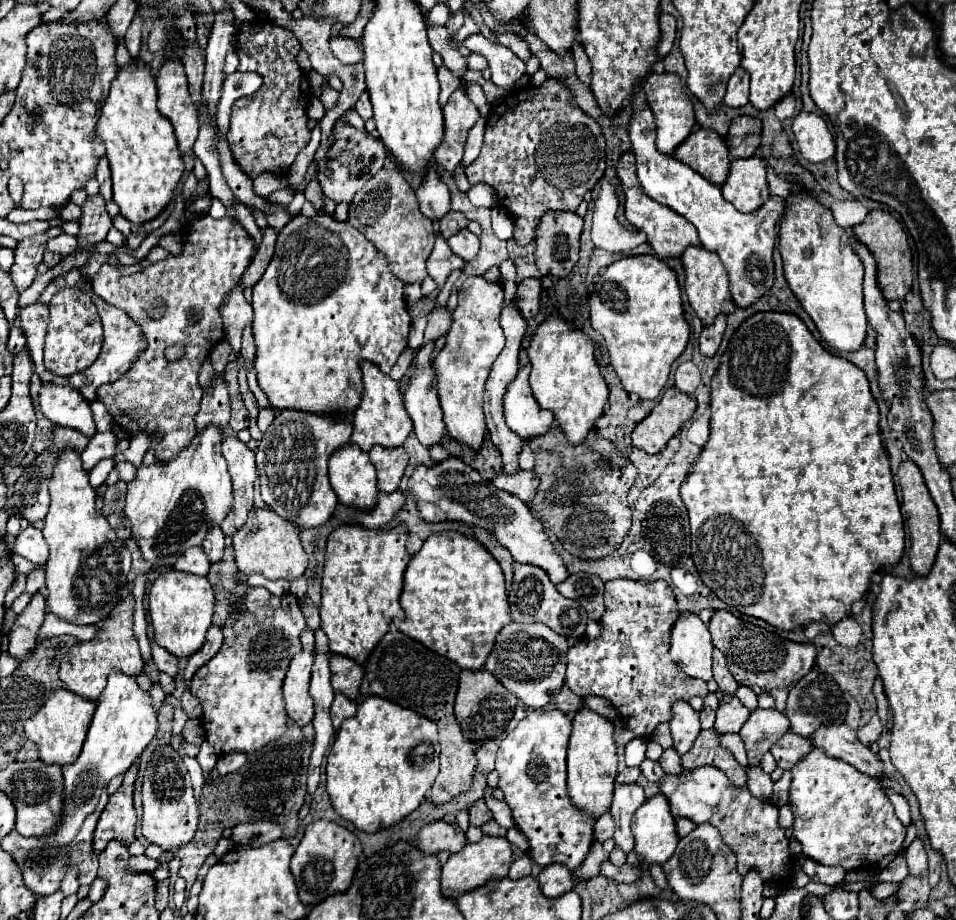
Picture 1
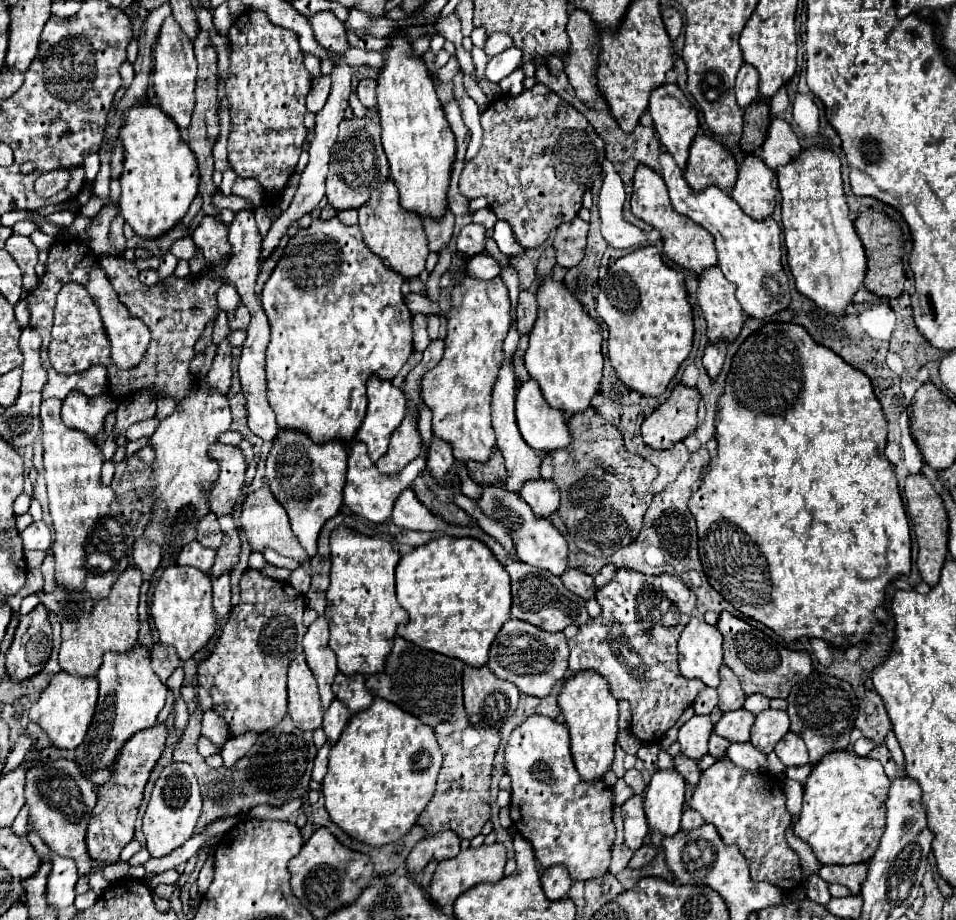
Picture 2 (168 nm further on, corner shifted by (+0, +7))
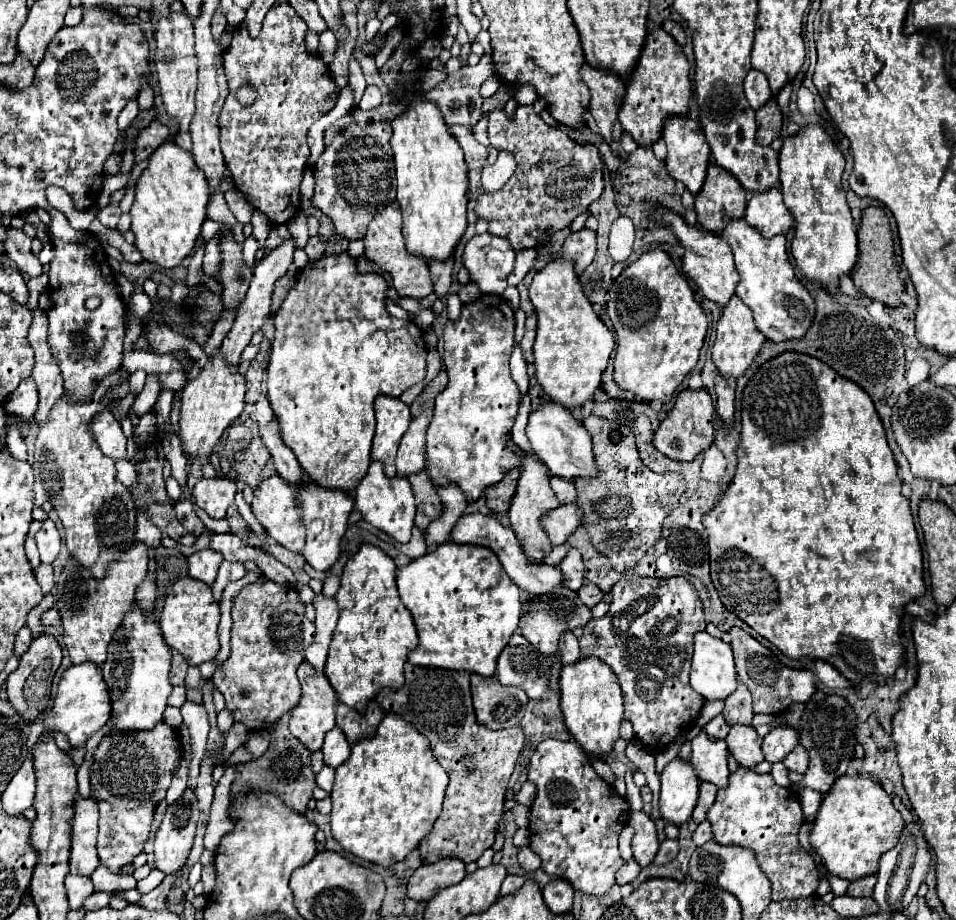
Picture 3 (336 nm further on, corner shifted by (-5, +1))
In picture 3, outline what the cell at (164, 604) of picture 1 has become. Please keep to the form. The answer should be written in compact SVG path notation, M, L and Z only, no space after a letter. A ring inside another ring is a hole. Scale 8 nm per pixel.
M181 577L171 585L171 591L165 597L165 605L159 617L159 627L163 633L163 639L169 647L177 649L189 665L201 665L203 661L209 661L219 651L219 603L213 597L213 591L207 583Z

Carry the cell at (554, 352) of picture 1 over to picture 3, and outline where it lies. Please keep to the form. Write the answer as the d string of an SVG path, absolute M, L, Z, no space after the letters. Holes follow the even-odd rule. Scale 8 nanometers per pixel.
M567 259L551 261L537 271L529 287L529 297L539 317L533 345L537 381L543 391L565 409L583 407L601 385L603 371L615 345L613 333L593 313L573 265Z

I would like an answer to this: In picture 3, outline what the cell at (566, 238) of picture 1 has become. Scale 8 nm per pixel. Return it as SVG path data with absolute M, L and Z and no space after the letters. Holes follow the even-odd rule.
M591 229L573 231L563 241L561 257L573 261L575 263L575 273L579 275L595 257L595 231L591 231Z

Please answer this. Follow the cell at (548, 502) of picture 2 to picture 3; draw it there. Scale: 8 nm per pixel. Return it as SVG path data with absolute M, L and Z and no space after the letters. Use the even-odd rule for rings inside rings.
M563 503L557 509L551 509L549 513L543 515L541 527L547 533L551 545L565 543L571 531L575 531L581 523L581 509L575 503Z

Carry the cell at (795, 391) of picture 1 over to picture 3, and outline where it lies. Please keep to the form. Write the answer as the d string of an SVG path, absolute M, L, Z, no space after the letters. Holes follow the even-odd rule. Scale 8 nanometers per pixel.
M783 351L781 355L759 365L755 377L743 391L741 399L741 441L737 447L737 471L723 493L721 501L703 515L703 525L709 535L709 563L711 581L719 591L723 605L755 629L761 637L769 639L775 647L783 651L789 659L799 659L811 655L813 659L825 659L835 665L853 685L863 679L877 681L877 677L893 677L895 669L903 663L903 647L899 643L899 621L905 603L921 597L925 593L923 583L923 555L913 525L909 499L901 493L901 479L897 475L897 463L889 449L885 427L875 411L871 397L853 381L839 377L831 367L815 357L797 351Z

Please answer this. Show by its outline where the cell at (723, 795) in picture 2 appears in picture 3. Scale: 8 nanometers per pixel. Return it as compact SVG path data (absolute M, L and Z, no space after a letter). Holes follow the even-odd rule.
M739 767L729 775L729 785L717 791L715 803L707 811L707 821L713 827L713 839L721 845L737 845L751 849L761 871L771 881L773 901L809 897L817 889L819 875L813 857L799 845L797 833L803 823L801 805L795 795L779 787L771 775L759 775Z

